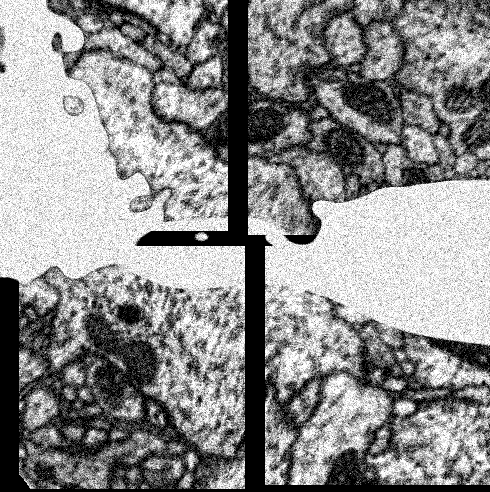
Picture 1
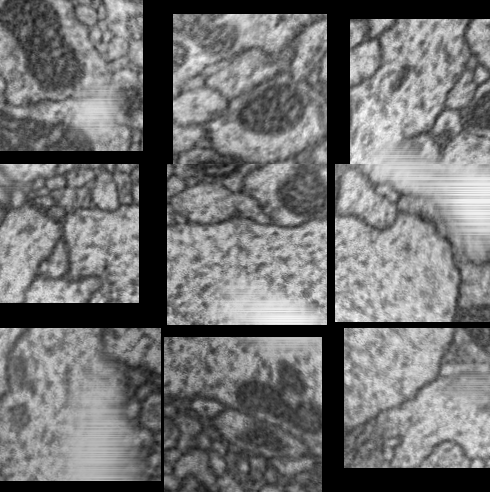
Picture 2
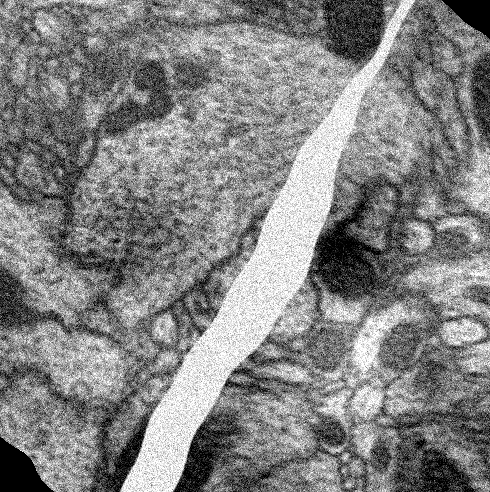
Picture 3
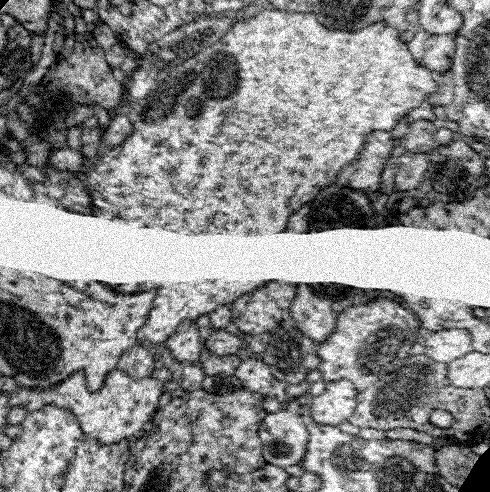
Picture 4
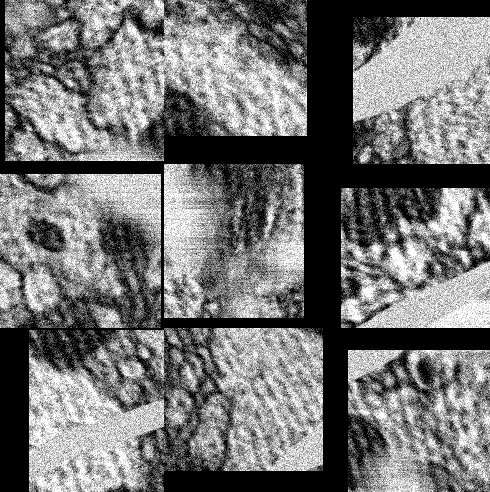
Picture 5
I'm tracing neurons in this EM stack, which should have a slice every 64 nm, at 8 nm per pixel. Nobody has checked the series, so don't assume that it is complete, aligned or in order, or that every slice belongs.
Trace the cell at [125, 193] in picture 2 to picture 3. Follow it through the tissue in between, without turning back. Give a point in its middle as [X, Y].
[187, 338]

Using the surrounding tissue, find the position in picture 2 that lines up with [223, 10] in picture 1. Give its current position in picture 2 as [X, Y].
[435, 127]

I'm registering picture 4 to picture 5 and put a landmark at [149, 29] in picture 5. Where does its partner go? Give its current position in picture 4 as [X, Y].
[126, 292]

